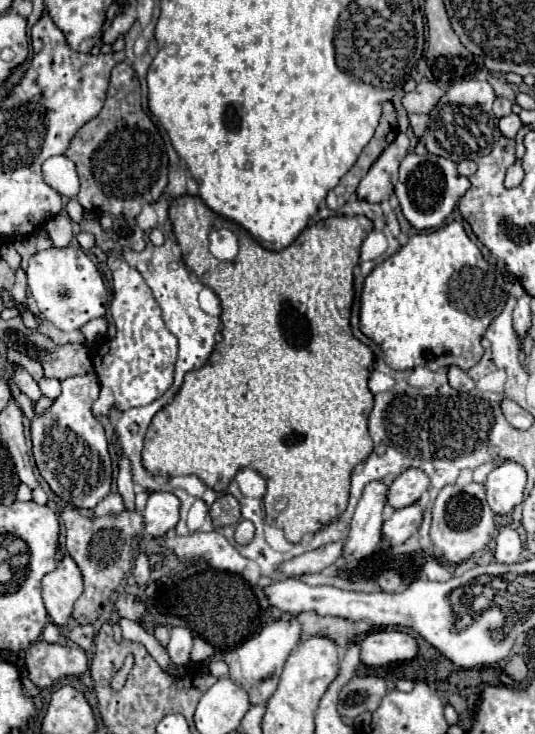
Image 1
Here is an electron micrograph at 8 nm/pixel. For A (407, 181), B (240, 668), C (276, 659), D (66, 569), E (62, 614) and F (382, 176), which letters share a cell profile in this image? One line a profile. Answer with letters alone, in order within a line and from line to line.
A
B C
D E
F

